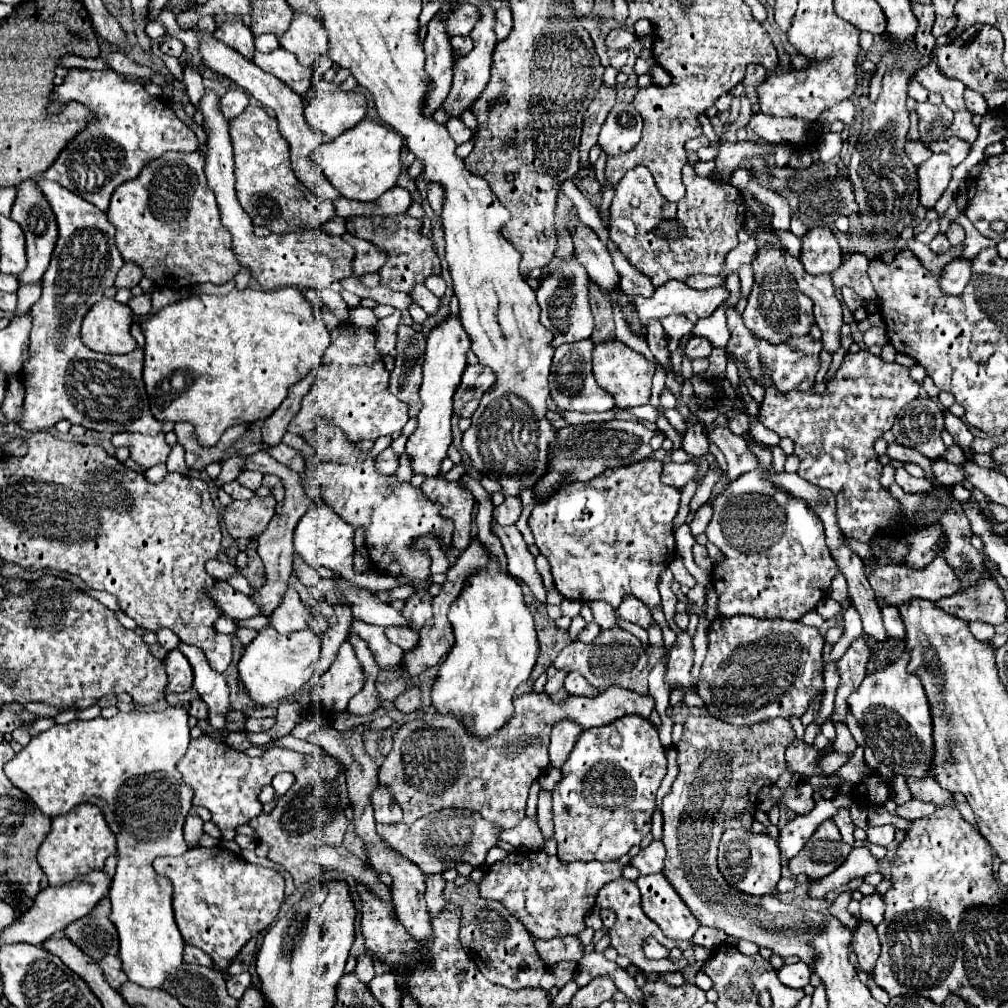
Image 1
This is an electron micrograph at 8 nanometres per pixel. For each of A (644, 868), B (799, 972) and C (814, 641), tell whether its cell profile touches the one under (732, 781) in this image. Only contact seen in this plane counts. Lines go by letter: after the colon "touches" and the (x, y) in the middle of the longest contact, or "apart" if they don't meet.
A: touches (665, 854)
B: touches (806, 964)
C: touches (748, 725)

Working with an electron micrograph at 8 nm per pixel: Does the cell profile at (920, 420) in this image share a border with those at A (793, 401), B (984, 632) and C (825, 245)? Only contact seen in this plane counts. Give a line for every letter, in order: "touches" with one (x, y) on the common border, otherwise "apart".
A: touches (902, 409)
B: apart
C: apart

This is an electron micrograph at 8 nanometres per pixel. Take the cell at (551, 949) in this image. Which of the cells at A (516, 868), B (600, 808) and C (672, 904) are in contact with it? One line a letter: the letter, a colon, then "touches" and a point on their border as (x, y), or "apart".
A: touches (555, 936)
B: apart
C: apart

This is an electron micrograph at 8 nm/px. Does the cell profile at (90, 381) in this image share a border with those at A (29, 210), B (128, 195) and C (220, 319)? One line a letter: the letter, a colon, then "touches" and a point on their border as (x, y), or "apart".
A: touches (56, 224)
B: touches (114, 236)
C: touches (146, 391)

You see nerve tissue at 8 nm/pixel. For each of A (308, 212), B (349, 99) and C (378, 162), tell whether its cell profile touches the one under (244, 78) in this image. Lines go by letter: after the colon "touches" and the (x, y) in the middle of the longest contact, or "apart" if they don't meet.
A: touches (291, 164)
B: touches (309, 126)
C: touches (322, 171)

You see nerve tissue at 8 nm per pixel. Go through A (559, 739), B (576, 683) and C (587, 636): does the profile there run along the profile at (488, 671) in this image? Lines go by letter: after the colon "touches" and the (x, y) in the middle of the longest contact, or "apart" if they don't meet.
A: apart
B: apart
C: apart

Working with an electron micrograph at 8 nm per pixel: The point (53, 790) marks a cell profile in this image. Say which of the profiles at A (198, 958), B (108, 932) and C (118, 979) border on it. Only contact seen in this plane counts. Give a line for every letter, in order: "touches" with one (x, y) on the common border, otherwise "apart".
A: touches (182, 953)
B: touches (113, 924)
C: touches (123, 968)

